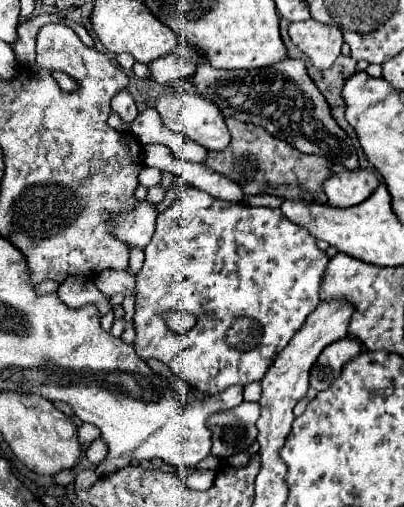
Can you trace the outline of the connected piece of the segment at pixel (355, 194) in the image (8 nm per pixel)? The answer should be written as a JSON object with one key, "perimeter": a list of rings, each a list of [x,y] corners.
{"perimeter":[[[359,168],[359,170],[345,170],[341,174],[333,174],[323,184],[323,190],[327,194],[329,206],[347,208],[367,200],[377,186],[379,186],[377,176],[369,170]]]}

